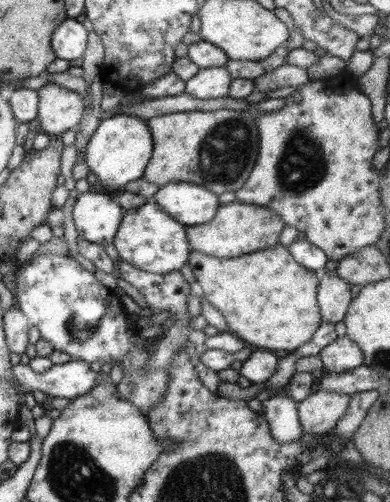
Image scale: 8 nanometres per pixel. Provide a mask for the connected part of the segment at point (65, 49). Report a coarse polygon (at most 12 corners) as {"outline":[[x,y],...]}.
{"outline":[[68,17],[52,34],[58,58],[86,52],[88,30]]}

